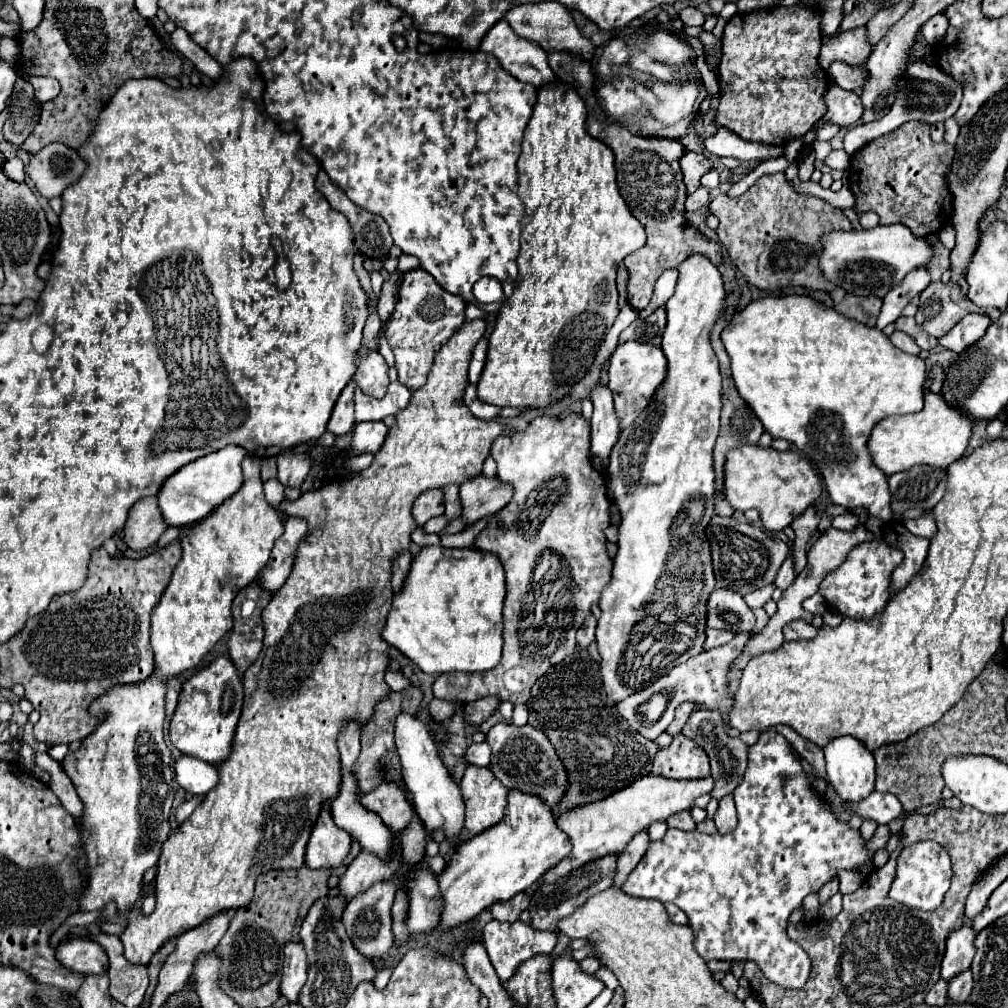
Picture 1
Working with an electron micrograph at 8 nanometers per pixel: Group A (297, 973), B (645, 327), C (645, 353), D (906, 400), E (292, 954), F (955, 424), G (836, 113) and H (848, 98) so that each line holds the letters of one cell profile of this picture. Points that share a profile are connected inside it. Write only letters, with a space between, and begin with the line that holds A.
A E
B
C
D
F
G H

